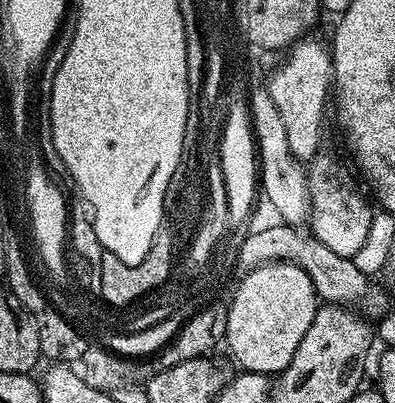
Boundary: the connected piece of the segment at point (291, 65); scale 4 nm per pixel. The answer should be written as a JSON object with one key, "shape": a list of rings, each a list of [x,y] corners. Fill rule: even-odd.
{"shape":[[[305,38],[292,45],[284,65],[266,84],[282,122],[286,122],[286,139],[290,141],[293,156],[312,158],[321,151],[320,139],[324,136],[324,111],[330,108],[330,93],[334,88],[332,53],[329,45],[320,40]],[[308,156],[308,157],[307,157]]]}

